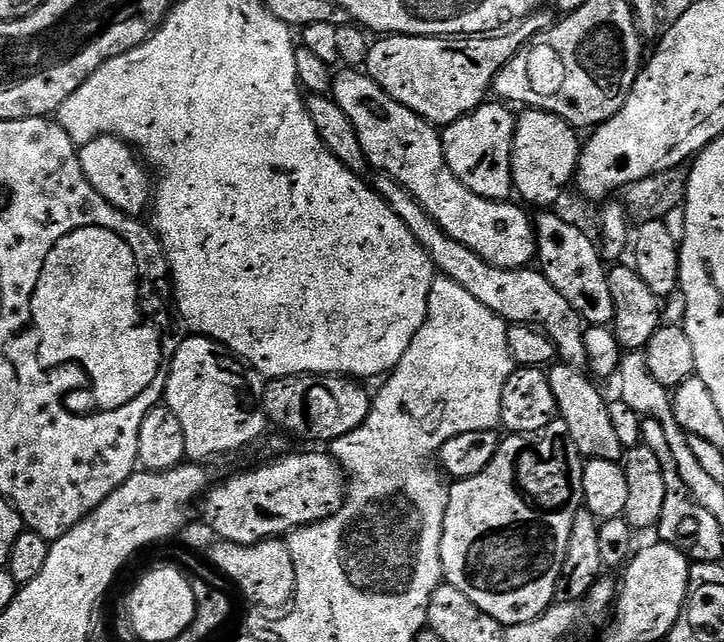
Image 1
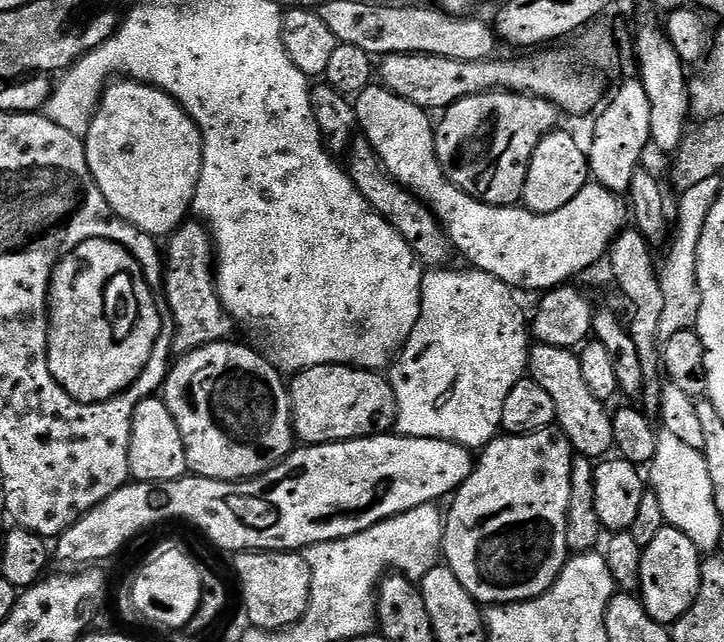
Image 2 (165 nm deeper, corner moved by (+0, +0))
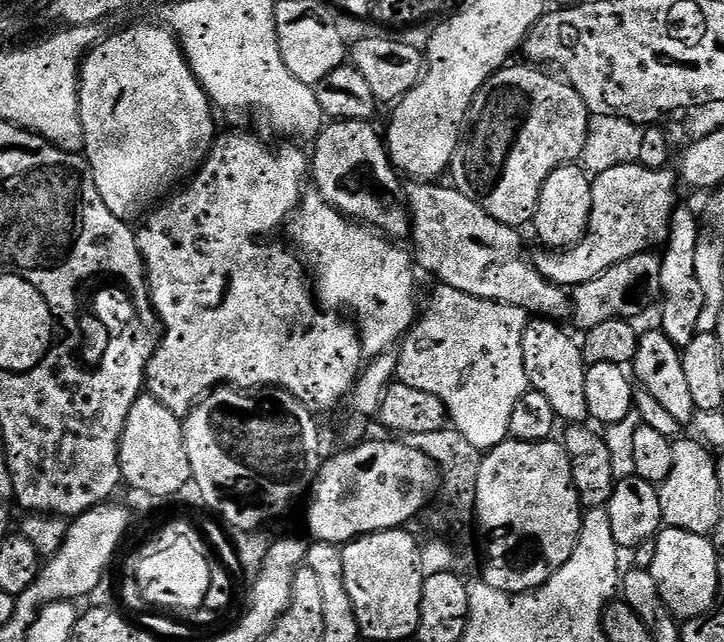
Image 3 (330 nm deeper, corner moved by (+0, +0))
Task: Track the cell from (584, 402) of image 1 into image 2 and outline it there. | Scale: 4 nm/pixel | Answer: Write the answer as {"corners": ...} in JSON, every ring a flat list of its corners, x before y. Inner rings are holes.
{"corners":[[536,344,528,353,528,372,531,379,536,380,550,398,554,398,556,424,572,444,573,453,589,458,607,457,614,448,612,418,609,409,604,409,607,408,605,401,594,398,586,387,579,355,570,348]]}

